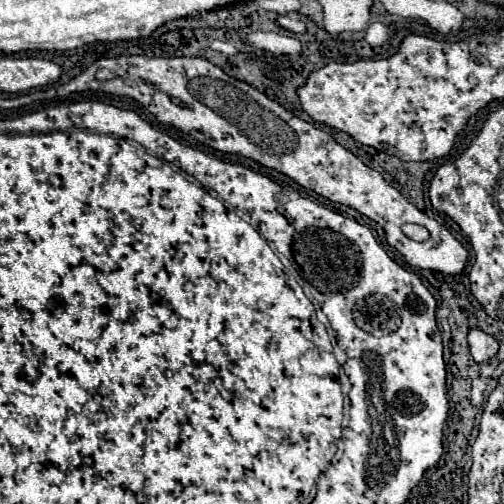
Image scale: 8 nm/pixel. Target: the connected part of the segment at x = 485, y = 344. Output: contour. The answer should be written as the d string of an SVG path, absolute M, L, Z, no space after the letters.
M472 328L468 332L468 346L470 346L470 354L472 354L474 362L478 362L478 364L488 362L498 352L498 342L478 328Z

